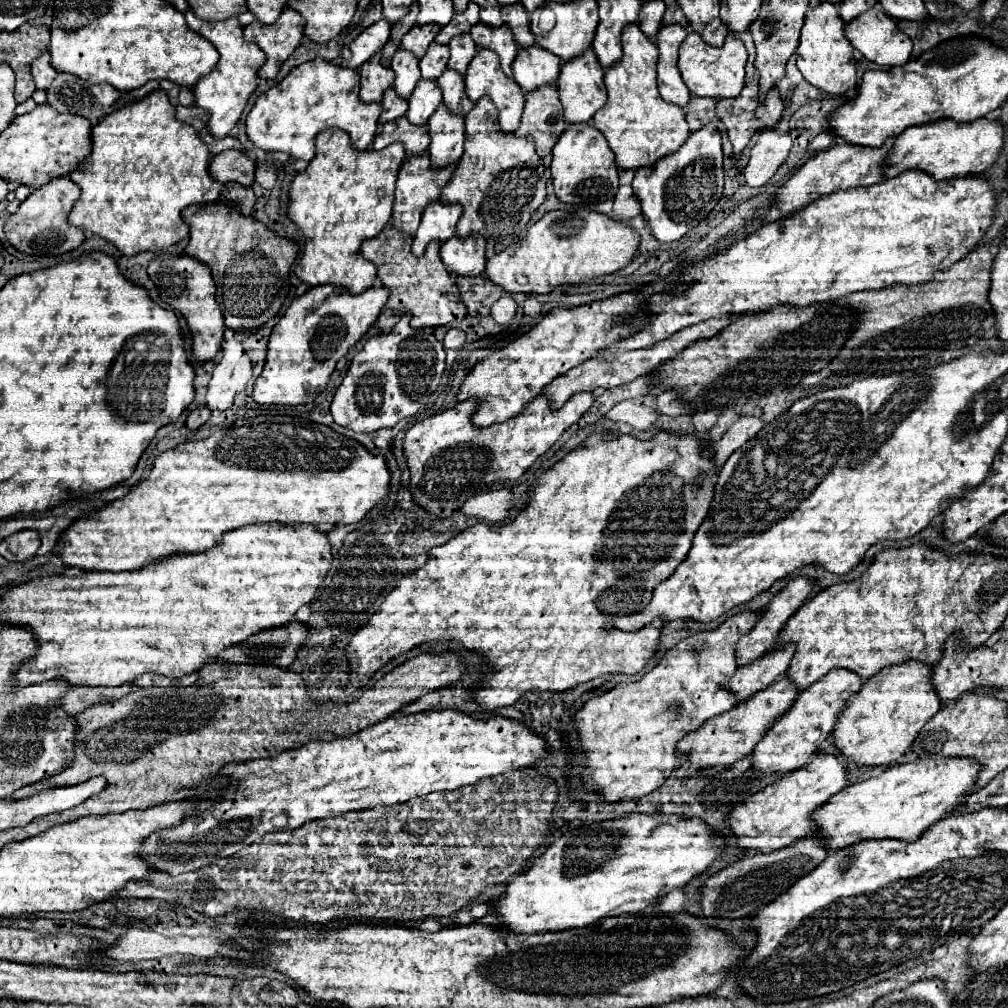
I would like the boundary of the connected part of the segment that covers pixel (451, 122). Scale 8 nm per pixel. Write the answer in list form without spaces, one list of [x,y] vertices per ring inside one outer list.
[[[439,107],[429,123],[429,157],[433,167],[447,167],[461,159],[463,155],[463,141],[465,141],[465,125],[463,117],[451,115],[447,107]]]

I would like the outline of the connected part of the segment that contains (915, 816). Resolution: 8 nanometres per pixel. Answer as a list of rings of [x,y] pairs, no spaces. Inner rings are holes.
[[[921,757],[911,763],[887,767],[879,777],[865,779],[851,787],[833,795],[817,813],[815,821],[819,823],[821,835],[827,839],[829,849],[843,849],[861,839],[901,839],[901,841],[915,841],[923,831],[927,831],[933,823],[941,821],[943,817],[957,813],[967,805],[967,797],[971,787],[975,787],[983,765],[973,757]]]

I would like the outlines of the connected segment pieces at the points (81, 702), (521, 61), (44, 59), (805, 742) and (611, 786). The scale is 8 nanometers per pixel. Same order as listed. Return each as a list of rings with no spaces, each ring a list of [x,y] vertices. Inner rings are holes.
[[[125,683],[119,687],[71,687],[63,697],[63,709],[69,715],[77,715],[91,707],[93,703],[103,703],[111,699],[119,699],[131,689],[137,689],[133,683]]]
[[[535,45],[529,49],[521,49],[513,63],[515,83],[525,91],[535,91],[543,85],[555,85],[561,71],[561,59],[555,55],[547,55],[547,51],[539,51]]]
[[[45,51],[45,53],[37,59],[37,63],[31,67],[31,73],[33,73],[33,81],[35,81],[37,89],[43,89],[43,91],[45,91],[45,89],[53,83],[57,71],[51,67],[51,63],[49,63],[49,53],[47,53],[47,51]]]
[[[833,669],[829,675],[805,689],[803,695],[795,699],[795,711],[789,711],[789,715],[779,719],[779,723],[775,723],[775,727],[771,727],[771,731],[767,731],[767,735],[759,741],[759,747],[753,751],[753,767],[767,773],[793,771],[803,767],[817,753],[817,747],[829,737],[843,707],[861,685],[863,679],[853,671]]]
[[[743,611],[731,615],[725,623],[711,631],[697,631],[695,635],[677,643],[667,657],[655,665],[641,681],[621,683],[607,693],[601,693],[589,699],[583,709],[575,715],[577,731],[581,735],[583,749],[587,751],[587,771],[585,781],[589,791],[601,791],[605,801],[623,801],[623,799],[641,799],[651,791],[659,789],[667,777],[687,763],[687,755],[677,755],[677,743],[689,733],[701,727],[703,721],[721,715],[735,707],[737,697],[729,689],[729,681],[737,669],[737,641],[747,635],[759,621],[761,611]]]

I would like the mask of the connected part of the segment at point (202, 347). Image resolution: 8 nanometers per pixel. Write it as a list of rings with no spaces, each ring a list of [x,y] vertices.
[[[177,255],[177,257],[155,257],[149,267],[147,273],[151,277],[151,281],[155,283],[159,297],[173,307],[175,311],[179,311],[191,331],[193,337],[193,355],[197,361],[209,361],[217,355],[217,351],[221,349],[221,341],[223,341],[223,333],[225,333],[225,323],[223,323],[223,315],[219,305],[215,303],[215,283],[211,279],[211,271],[207,265],[185,257],[185,255]]]

